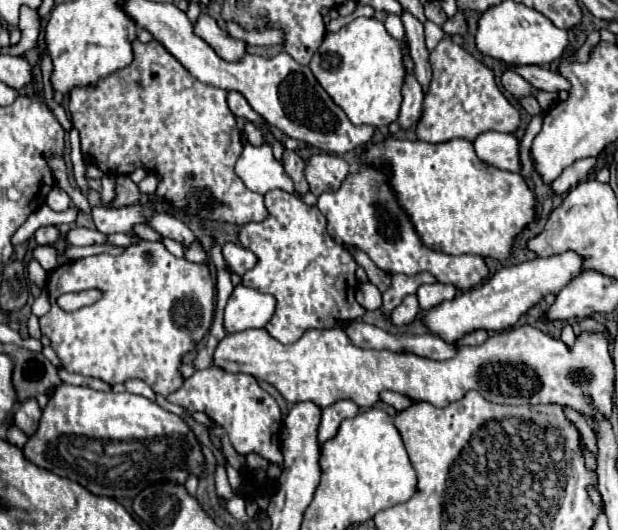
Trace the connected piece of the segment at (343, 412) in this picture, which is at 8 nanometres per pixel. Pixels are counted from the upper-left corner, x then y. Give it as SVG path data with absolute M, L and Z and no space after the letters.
M339 400L331 406L327 406L323 410L323 418L321 418L321 426L319 426L319 444L323 444L325 440L333 438L341 420L345 418L353 418L359 412L359 406L355 406L355 402L351 400Z

